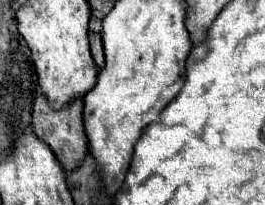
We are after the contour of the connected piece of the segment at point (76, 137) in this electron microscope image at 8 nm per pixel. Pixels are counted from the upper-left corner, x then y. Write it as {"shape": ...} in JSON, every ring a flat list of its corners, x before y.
{"shape":[[39,93,35,99,35,105,33,105,33,123,31,125,33,125,35,135,53,149,53,153,57,155,59,163,63,165,63,169,67,173,77,169,77,165,83,161,83,157,87,153,87,137,83,131,83,97,75,97,63,109,53,109,53,107,49,107,49,101,45,99,45,95]]}

